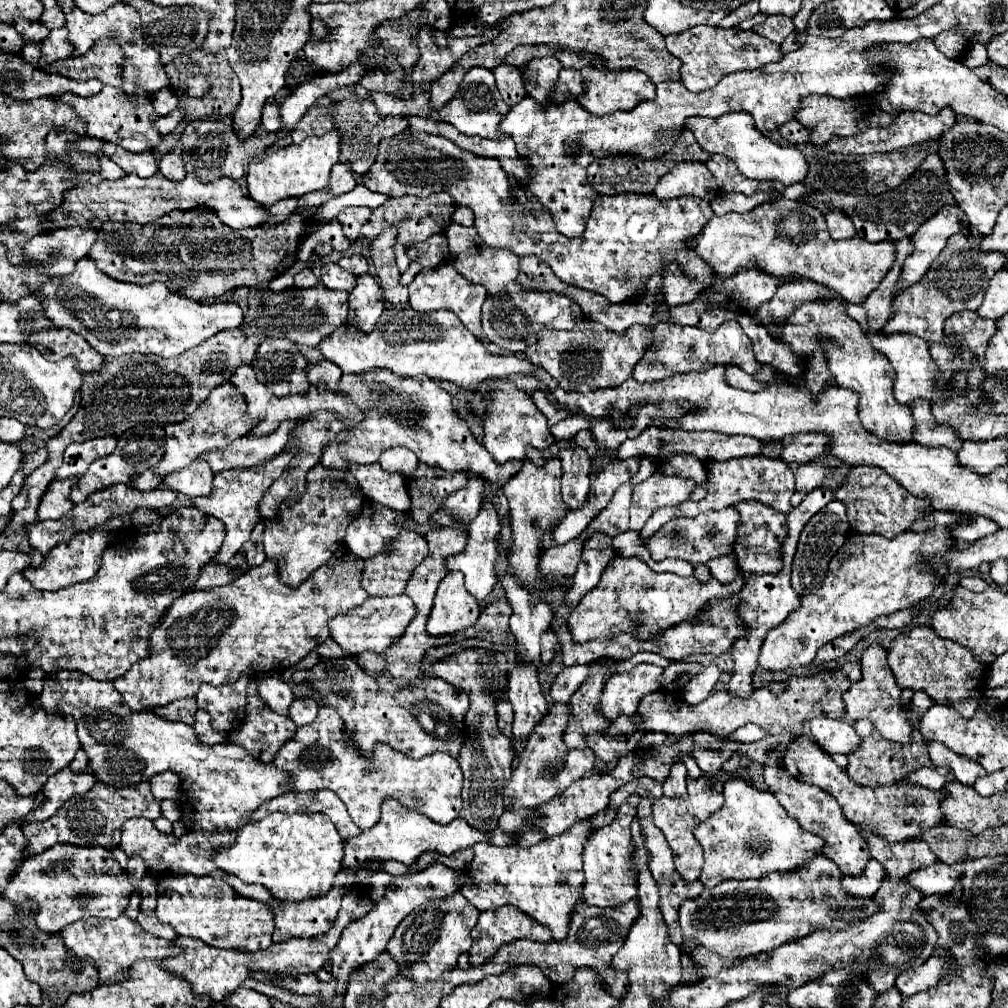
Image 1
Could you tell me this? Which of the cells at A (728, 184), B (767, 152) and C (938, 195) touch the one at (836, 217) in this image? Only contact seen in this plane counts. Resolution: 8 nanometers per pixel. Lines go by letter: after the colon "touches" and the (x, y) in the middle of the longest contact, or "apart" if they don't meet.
A: apart
B: apart
C: touches (847, 215)

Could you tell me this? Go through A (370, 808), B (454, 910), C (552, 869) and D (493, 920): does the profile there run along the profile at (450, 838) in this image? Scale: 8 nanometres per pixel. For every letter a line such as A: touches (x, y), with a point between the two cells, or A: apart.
A: touches (410, 808)
B: apart
C: touches (492, 844)
D: apart

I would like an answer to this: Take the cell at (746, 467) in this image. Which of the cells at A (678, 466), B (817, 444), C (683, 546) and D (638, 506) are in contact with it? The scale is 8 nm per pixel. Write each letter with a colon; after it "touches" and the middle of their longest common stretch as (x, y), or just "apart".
A: touches (706, 472)
B: touches (785, 462)
C: touches (672, 519)
D: touches (661, 507)

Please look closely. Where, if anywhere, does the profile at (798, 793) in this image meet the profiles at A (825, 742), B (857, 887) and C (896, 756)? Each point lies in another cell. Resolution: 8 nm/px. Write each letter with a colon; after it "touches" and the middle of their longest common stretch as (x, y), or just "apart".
A: apart
B: touches (861, 872)
C: apart

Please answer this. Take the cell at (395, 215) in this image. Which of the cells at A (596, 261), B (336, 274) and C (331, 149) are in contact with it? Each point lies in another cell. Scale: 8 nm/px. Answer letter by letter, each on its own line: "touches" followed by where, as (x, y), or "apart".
A: touches (427, 196)
B: apart
C: apart

